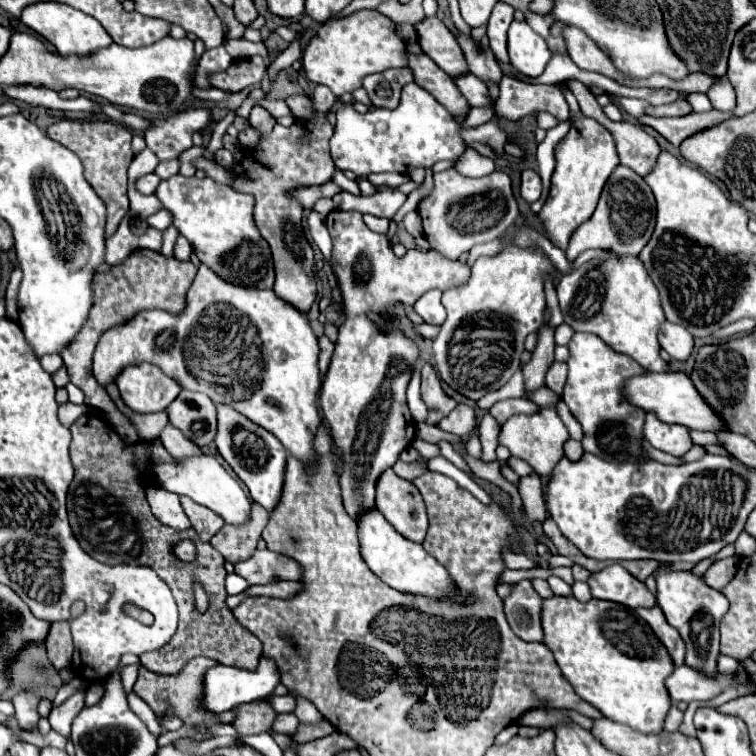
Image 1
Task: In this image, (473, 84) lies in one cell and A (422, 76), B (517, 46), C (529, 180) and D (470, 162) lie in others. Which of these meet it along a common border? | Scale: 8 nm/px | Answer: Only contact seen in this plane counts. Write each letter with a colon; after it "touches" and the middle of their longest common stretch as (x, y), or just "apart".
A: touches (460, 91)
B: apart
C: apart
D: apart

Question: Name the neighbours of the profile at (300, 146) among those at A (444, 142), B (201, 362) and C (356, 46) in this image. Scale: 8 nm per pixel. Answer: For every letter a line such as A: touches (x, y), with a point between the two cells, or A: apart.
A: touches (329, 148)
B: touches (287, 302)
C: touches (330, 90)

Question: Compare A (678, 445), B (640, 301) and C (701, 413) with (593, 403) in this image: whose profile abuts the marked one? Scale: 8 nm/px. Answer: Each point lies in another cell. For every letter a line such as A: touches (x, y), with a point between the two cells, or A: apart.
A: touches (642, 427)
B: touches (614, 350)
C: touches (626, 399)

